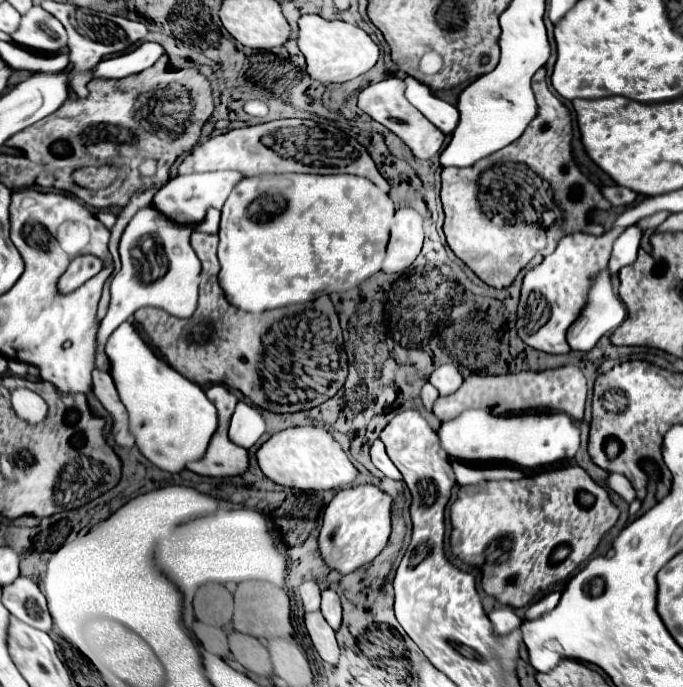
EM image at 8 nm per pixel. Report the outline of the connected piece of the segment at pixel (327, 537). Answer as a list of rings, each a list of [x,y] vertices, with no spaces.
[[[357,485],[339,491],[327,505],[319,535],[319,551],[331,569],[347,575],[371,563],[391,535],[391,497],[375,485]]]

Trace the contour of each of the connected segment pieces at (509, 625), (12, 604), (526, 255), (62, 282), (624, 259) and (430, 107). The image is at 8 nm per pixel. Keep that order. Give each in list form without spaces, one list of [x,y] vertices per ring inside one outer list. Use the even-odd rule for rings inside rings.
[[[499,607],[499,609],[491,611],[489,613],[489,619],[491,619],[497,635],[511,633],[515,627],[521,625],[521,619],[515,615],[515,611],[511,607]]]
[[[17,577],[13,583],[3,587],[3,605],[19,621],[49,633],[53,627],[51,615],[47,611],[45,595],[39,591],[39,585],[29,577]]]
[[[541,67],[533,75],[533,91],[537,97],[539,113],[523,131],[523,135],[507,145],[507,149],[495,151],[491,157],[483,157],[471,167],[445,167],[441,173],[441,201],[445,209],[445,237],[453,253],[487,285],[495,289],[509,287],[515,277],[529,265],[535,255],[549,255],[557,247],[563,235],[573,231],[585,231],[593,235],[603,235],[605,227],[591,221],[593,209],[611,209],[607,199],[603,199],[599,187],[589,183],[589,179],[579,171],[571,157],[571,113],[569,109],[549,91],[545,83],[545,69]]]
[[[79,255],[71,261],[67,271],[59,279],[59,291],[71,293],[73,287],[79,287],[89,277],[99,273],[99,259],[95,255]]]
[[[629,227],[615,243],[613,243],[613,251],[611,251],[611,259],[609,259],[609,273],[615,275],[619,273],[623,267],[631,265],[637,259],[637,249],[639,249],[639,241],[641,241],[641,229],[637,227]]]
[[[405,77],[405,97],[411,105],[415,105],[435,127],[441,129],[441,133],[449,135],[455,131],[459,123],[459,111],[455,105],[449,105],[447,101],[435,97],[431,89],[423,83],[419,83],[413,77]]]

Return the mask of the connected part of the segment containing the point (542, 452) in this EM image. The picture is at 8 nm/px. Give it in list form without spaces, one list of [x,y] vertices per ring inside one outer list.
[[[483,409],[463,411],[457,419],[439,429],[441,447],[449,457],[463,463],[507,463],[519,469],[533,469],[561,459],[573,459],[579,449],[579,425],[565,413],[497,417]]]

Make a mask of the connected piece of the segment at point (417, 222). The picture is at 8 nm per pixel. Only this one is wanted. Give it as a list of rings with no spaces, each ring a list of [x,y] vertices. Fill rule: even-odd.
[[[399,209],[393,217],[391,239],[383,261],[385,273],[403,273],[417,259],[423,245],[423,217],[415,209]]]

